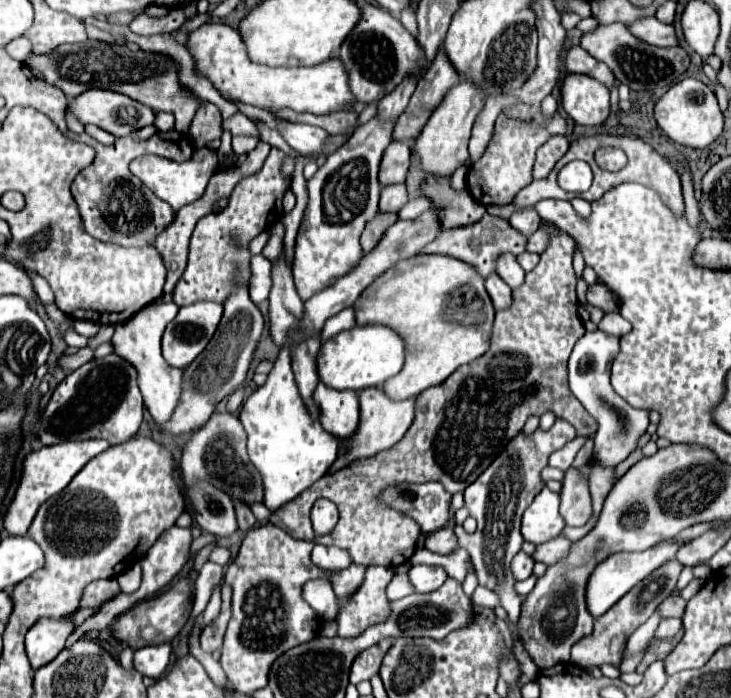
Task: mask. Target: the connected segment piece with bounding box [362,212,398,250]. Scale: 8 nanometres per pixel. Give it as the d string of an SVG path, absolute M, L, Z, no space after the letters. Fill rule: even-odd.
M378 212L364 228L362 232L362 248L364 250L372 250L374 242L378 242L378 238L382 238L382 230L386 230L386 226L390 226L390 222L396 222L398 216L390 214L390 212Z

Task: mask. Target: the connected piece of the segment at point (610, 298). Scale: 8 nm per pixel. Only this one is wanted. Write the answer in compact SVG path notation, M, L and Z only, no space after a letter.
M594 284L594 286L588 286L588 294L586 294L588 302L596 308L600 308L604 314L606 312L618 312L618 300L614 296L614 292L604 286L604 284Z

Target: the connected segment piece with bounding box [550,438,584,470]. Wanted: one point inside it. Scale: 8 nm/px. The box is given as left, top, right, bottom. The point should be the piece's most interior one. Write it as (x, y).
(563, 458)

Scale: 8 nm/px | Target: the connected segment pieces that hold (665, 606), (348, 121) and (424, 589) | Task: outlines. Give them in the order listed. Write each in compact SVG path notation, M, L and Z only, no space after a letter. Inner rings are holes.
M668 596L660 606L658 606L658 612L662 618L670 618L670 616L676 616L680 618L684 614L684 608L686 608L686 602L680 598L680 596Z
M282 110L282 112L274 112L276 116L282 116L286 120L294 120L294 122L304 122L304 124L314 124L324 128L328 134L342 134L342 130L348 130L350 126L356 124L358 116L350 110L350 112L342 112L342 114L328 114L328 116L314 116L314 114L298 114L294 110Z
M418 564L412 566L408 572L410 584L414 586L414 590L418 594L428 594L438 590L444 582L446 582L446 572L442 566L426 566L426 564Z

